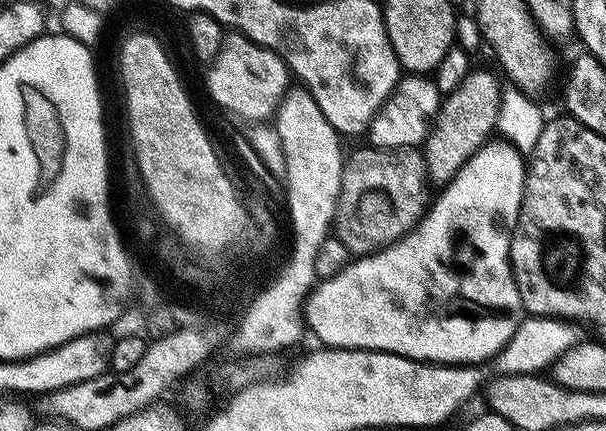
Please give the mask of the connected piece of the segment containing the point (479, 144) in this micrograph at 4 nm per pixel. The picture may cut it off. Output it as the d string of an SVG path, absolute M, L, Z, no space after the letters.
M473 70L469 78L465 78L465 82L461 82L461 86L457 86L457 90L453 90L444 99L443 111L439 113L425 145L428 174L432 185L452 184L466 164L492 143L499 127L504 91L504 85L499 85L499 80L493 73Z

